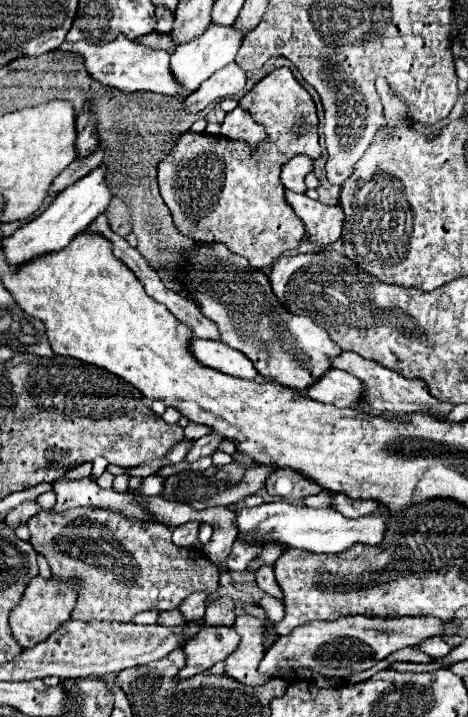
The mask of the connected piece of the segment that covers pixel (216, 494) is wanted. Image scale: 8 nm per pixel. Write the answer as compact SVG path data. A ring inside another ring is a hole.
M236 460L226 464L226 466L222 466L222 468L210 466L204 472L186 470L186 472L174 474L174 476L164 480L166 488L164 488L162 496L168 498L168 500L186 502L196 510L204 510L204 508L210 508L210 506L236 506L236 504L244 502L246 496L258 494L264 488L268 476L272 472L276 472L276 470L278 468L272 466L272 464L256 464L256 462L252 462L252 466L246 468L242 462L236 462Z

